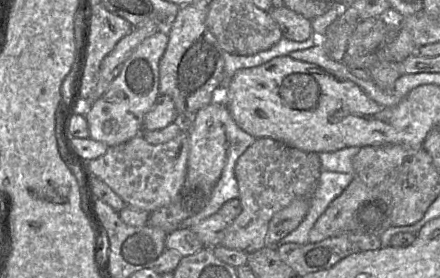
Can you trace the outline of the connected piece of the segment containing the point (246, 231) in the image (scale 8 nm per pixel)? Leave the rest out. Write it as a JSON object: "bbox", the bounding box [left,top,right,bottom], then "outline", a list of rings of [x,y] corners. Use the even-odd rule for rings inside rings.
{"bbox":[221,138,320,254],"outline":[[[272,138],[256,139],[238,158],[235,166],[242,210],[229,224],[221,245],[247,254],[266,247],[272,217],[294,200],[310,197],[320,171],[318,153],[307,153]]]}

